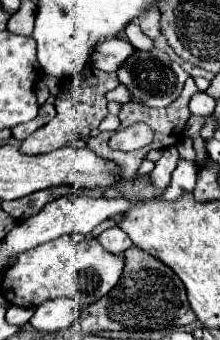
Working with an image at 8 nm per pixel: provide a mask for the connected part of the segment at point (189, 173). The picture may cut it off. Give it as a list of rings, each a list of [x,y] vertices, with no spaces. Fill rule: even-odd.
[[[178,161],[178,167],[172,171],[172,181],[160,195],[164,201],[174,201],[180,199],[180,195],[192,195],[196,187],[196,177],[198,169],[193,161]]]

